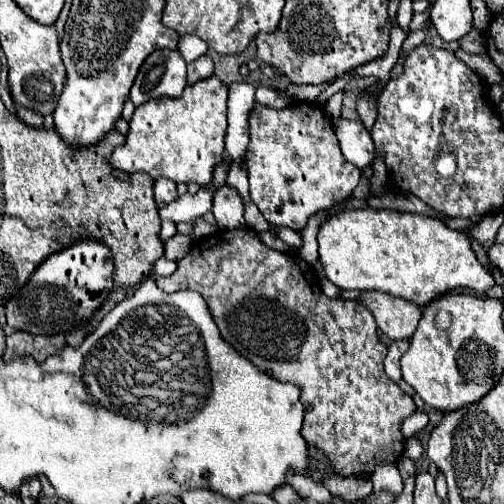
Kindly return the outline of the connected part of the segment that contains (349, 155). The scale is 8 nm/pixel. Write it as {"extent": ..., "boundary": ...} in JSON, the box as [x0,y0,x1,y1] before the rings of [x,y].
{"extent":[333,119,375,169],"boundary":[[[337,119],[333,125],[343,157],[359,169],[371,167],[371,163],[375,161],[375,145],[363,123],[351,119]]]}

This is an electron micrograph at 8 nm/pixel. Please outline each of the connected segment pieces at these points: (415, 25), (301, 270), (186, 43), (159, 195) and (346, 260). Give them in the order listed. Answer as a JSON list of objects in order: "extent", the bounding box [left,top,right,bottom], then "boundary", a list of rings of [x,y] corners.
[{"extent":[409,3,433,33],"boundary":[[[431,3],[425,13],[415,13],[415,15],[413,15],[413,21],[411,21],[411,25],[409,25],[409,31],[411,31],[411,33],[415,33],[415,31],[421,31],[421,29],[427,25],[427,19],[429,18],[432,5],[433,3]]]},{"extent":[155,229,415,475],"boundary":[[[249,229],[217,231],[211,237],[193,241],[191,251],[177,261],[177,271],[169,277],[155,277],[165,293],[191,289],[203,295],[223,339],[235,347],[245,359],[279,381],[293,383],[301,389],[305,421],[301,435],[309,447],[319,449],[337,475],[373,475],[379,465],[395,465],[405,449],[401,423],[415,413],[415,403],[401,387],[383,371],[387,345],[377,337],[377,325],[365,303],[355,299],[329,299],[319,285],[315,269],[293,253],[281,253],[265,243]]]},{"extent":[179,35,207,63],"boundary":[[[185,35],[179,39],[179,53],[183,55],[183,59],[187,63],[195,61],[197,57],[201,57],[207,51],[207,45],[197,37],[197,35]]]},{"extent":[153,179,177,205],"boundary":[[[157,179],[153,183],[153,191],[155,191],[155,201],[163,203],[163,205],[175,201],[175,197],[177,197],[177,187],[175,187],[175,183],[171,183],[171,179]]]},{"extent":[317,207,495,307],"boundary":[[[373,207],[343,211],[321,223],[317,243],[325,277],[339,289],[381,291],[423,307],[451,289],[467,287],[485,293],[495,285],[463,233],[417,213]]]}]

